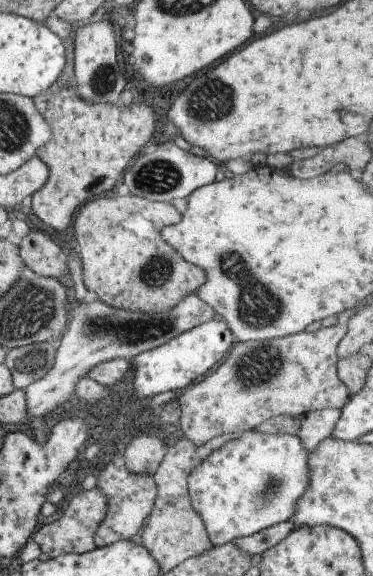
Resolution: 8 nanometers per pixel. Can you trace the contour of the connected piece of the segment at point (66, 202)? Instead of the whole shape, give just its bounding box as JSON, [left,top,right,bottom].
[27,85,153,232]

